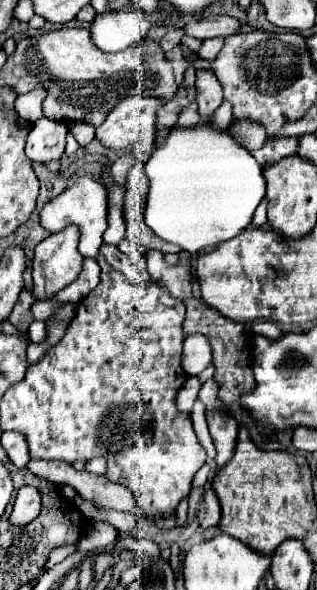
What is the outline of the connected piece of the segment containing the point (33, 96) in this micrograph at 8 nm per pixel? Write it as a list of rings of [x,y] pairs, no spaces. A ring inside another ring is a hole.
[[[32,90],[28,94],[22,94],[16,98],[16,112],[26,120],[26,122],[36,122],[36,118],[42,118],[42,100],[44,100],[44,90]]]

